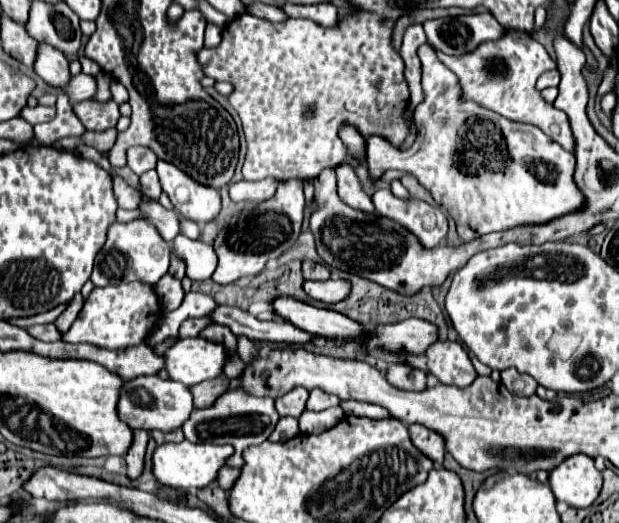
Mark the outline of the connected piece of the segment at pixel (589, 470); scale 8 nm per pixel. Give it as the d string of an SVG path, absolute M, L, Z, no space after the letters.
M572 455L550 471L550 487L556 501L566 501L572 507L590 507L602 489L602 473L594 467L594 459L588 455Z

